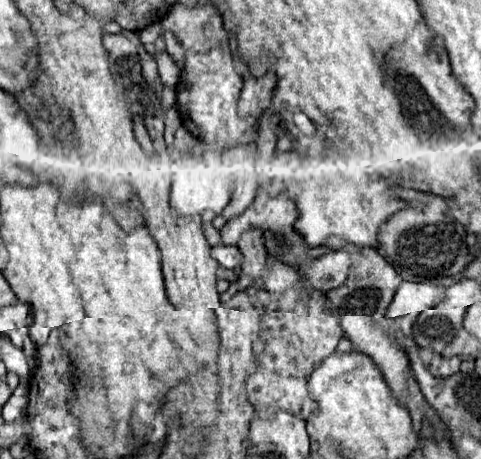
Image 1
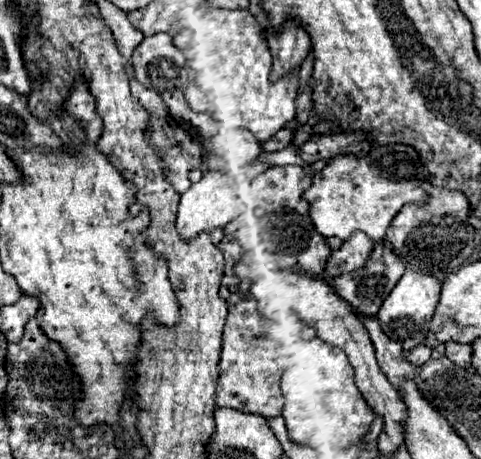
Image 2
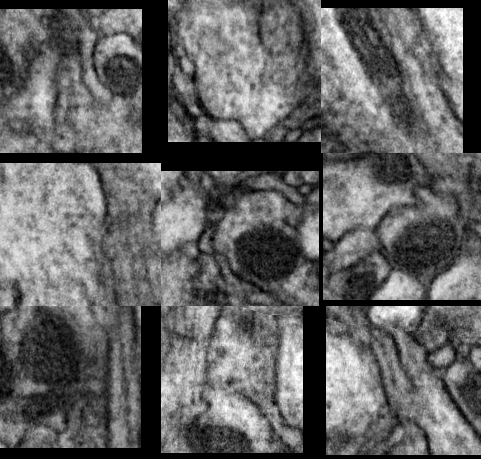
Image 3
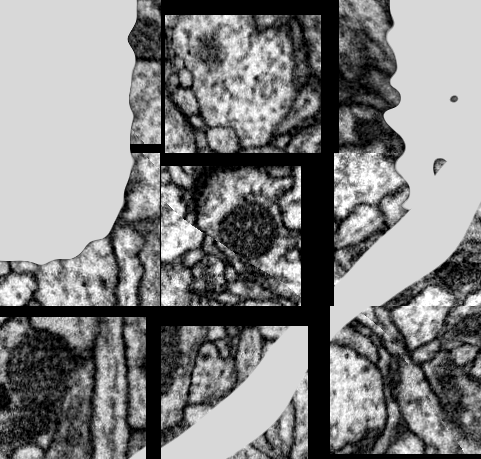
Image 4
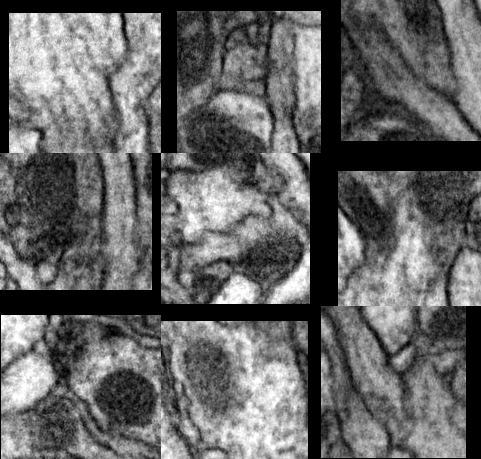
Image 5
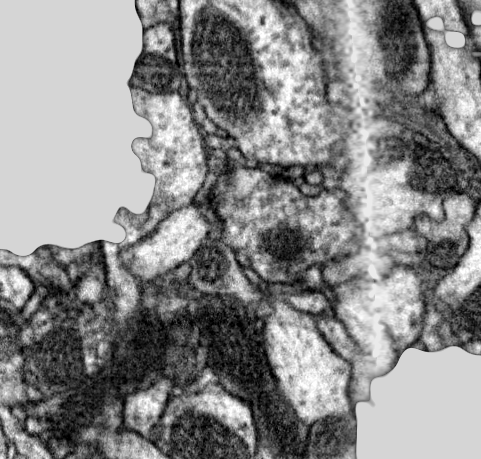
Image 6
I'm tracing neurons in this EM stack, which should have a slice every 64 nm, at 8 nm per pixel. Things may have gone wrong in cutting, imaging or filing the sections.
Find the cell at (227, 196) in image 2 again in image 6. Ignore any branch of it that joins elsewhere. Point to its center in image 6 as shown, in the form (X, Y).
(180, 234)

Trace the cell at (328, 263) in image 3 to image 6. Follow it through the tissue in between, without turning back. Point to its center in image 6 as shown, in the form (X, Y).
(410, 241)

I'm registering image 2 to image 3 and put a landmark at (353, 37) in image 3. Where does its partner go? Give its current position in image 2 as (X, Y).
(386, 23)

